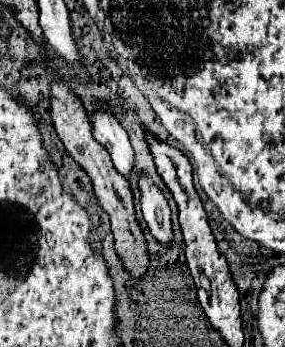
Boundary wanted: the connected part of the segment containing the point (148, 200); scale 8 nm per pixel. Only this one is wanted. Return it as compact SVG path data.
M149 176L139 178L139 188L141 188L141 210L143 218L151 230L151 234L157 238L159 244L171 246L173 244L173 228L171 228L171 218L169 218L169 204L161 190L151 182Z

